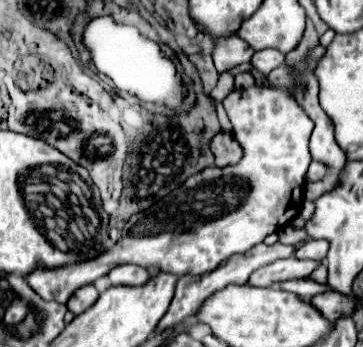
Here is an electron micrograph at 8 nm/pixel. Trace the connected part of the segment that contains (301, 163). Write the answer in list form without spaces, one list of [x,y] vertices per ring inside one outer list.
[[[252,85],[246,89],[232,91],[222,101],[232,125],[234,125],[234,139],[242,145],[244,157],[240,163],[230,167],[210,167],[196,175],[192,175],[184,185],[180,185],[174,193],[164,197],[162,201],[154,203],[150,209],[132,215],[122,229],[122,237],[116,247],[106,249],[100,257],[84,263],[74,263],[58,269],[36,269],[26,277],[28,285],[44,299],[56,303],[68,303],[68,297],[84,285],[94,283],[98,277],[106,275],[116,265],[136,263],[150,271],[166,271],[174,275],[202,275],[216,269],[222,261],[230,255],[244,253],[256,243],[262,243],[264,237],[272,231],[278,231],[290,219],[298,215],[298,203],[302,199],[302,187],[306,183],[306,171],[312,161],[308,151],[310,133],[314,123],[302,111],[300,105],[284,91],[284,89],[270,89],[264,85]]]

